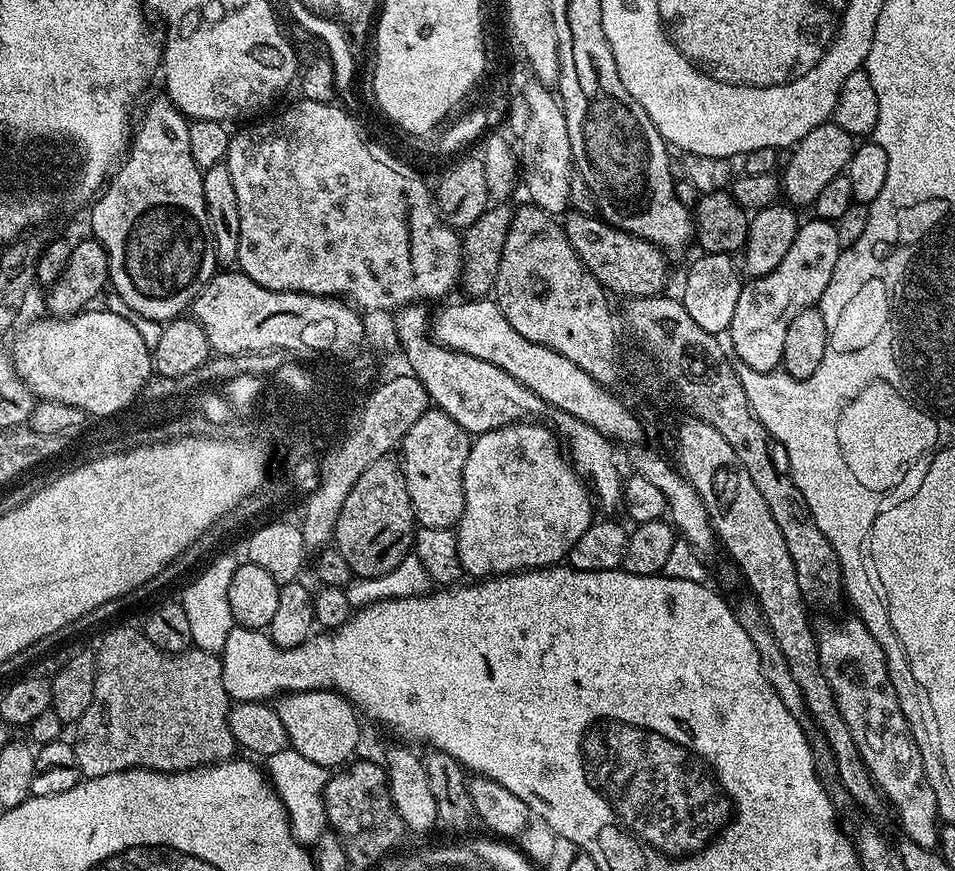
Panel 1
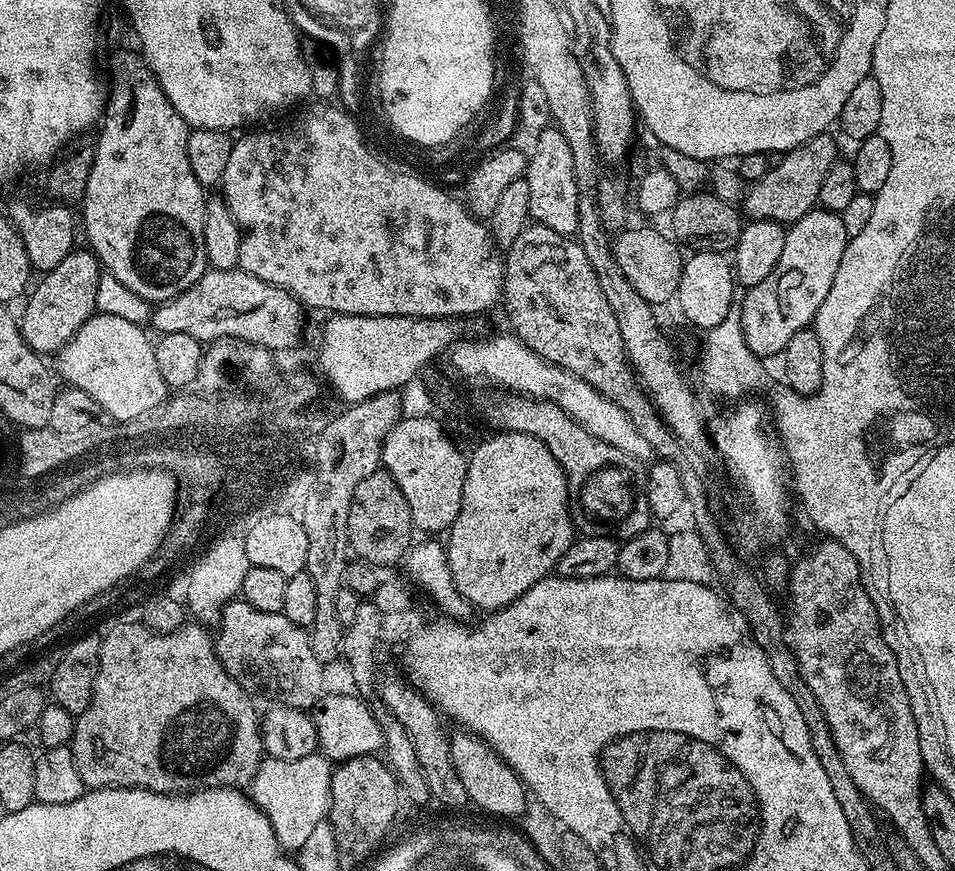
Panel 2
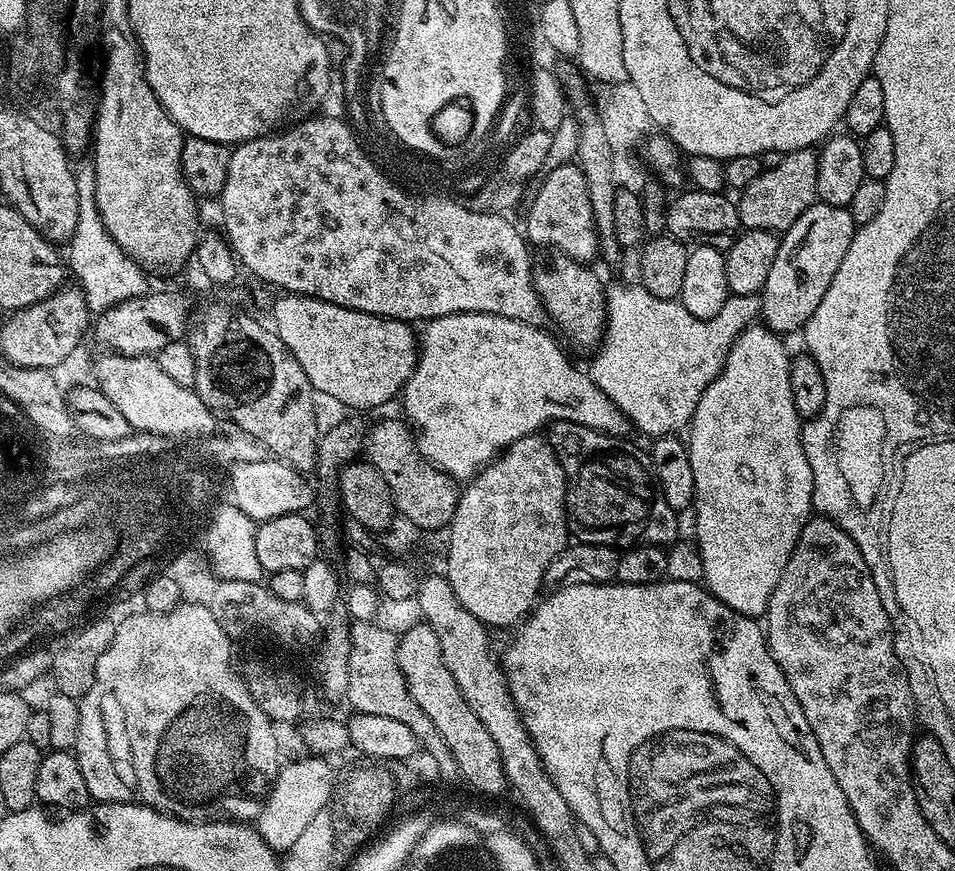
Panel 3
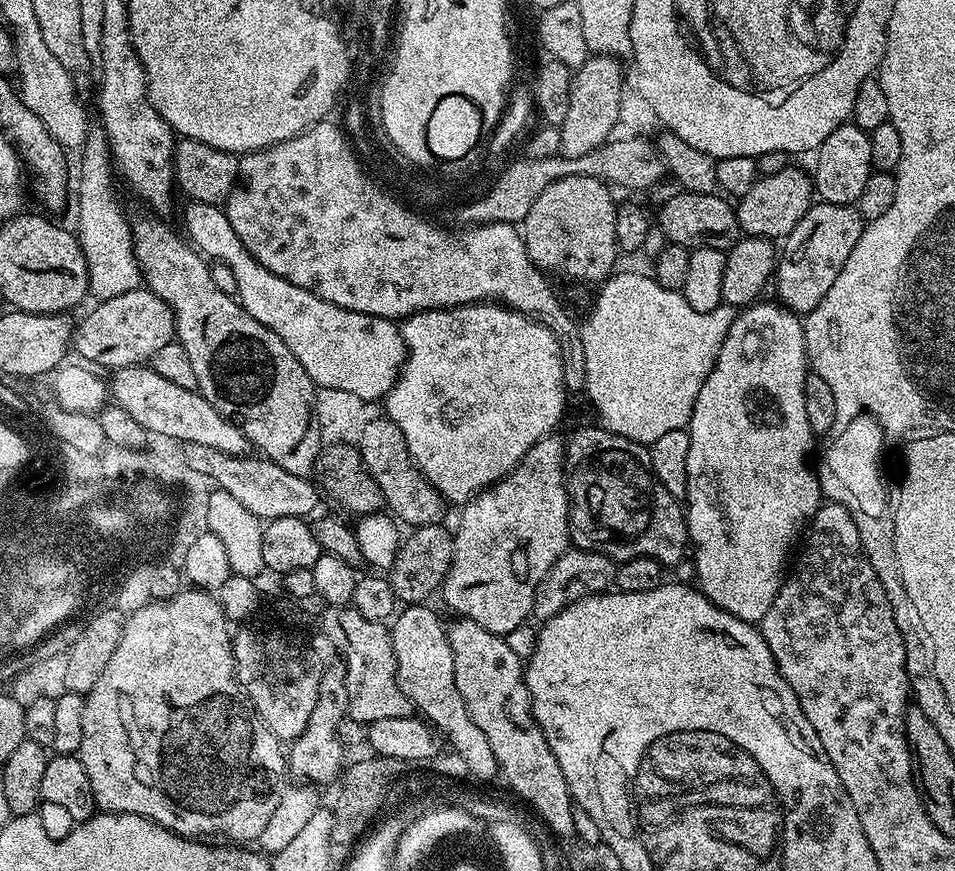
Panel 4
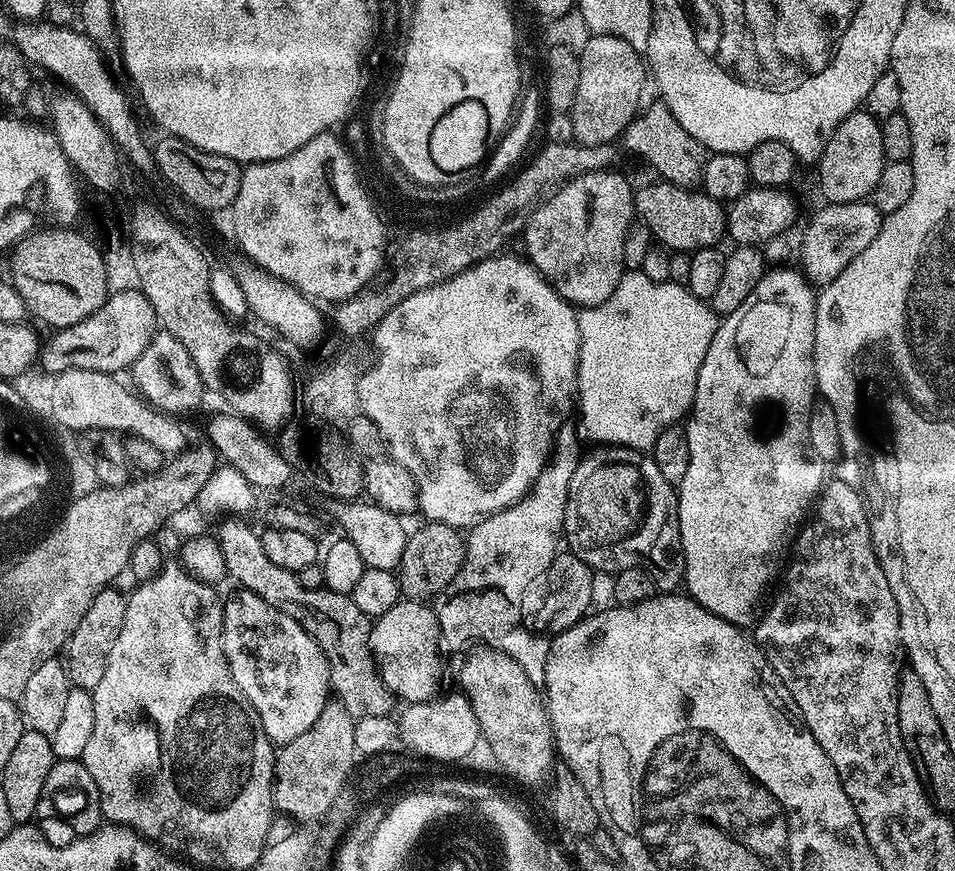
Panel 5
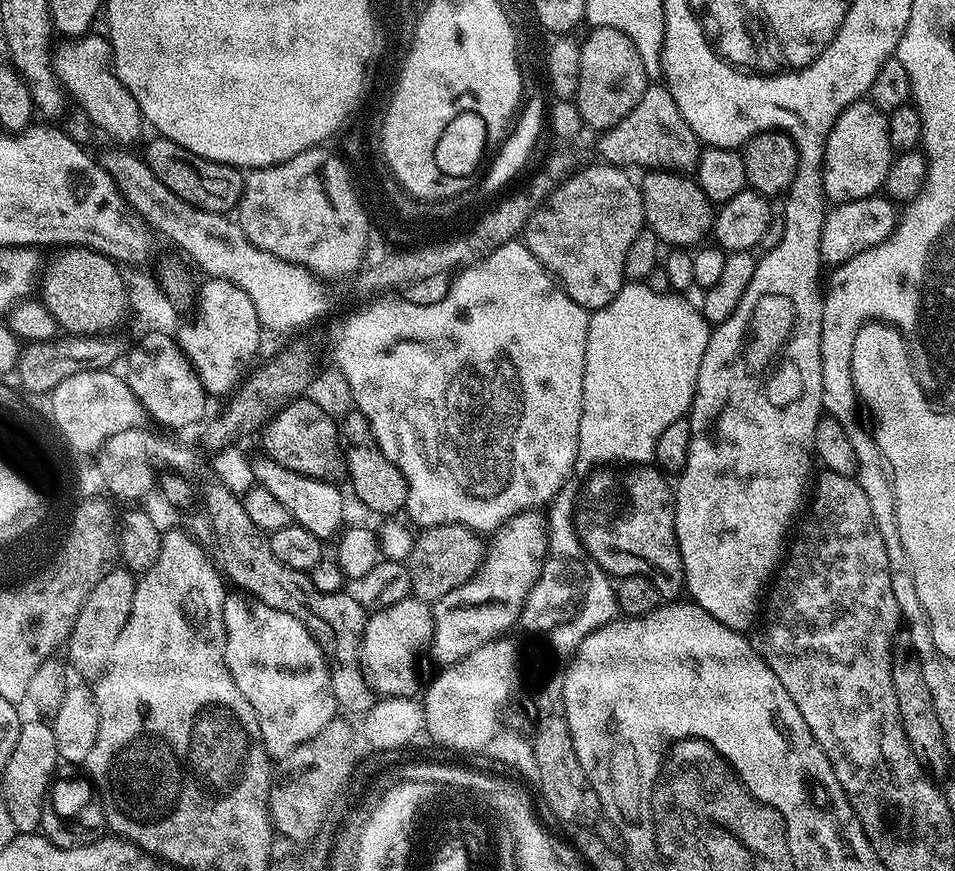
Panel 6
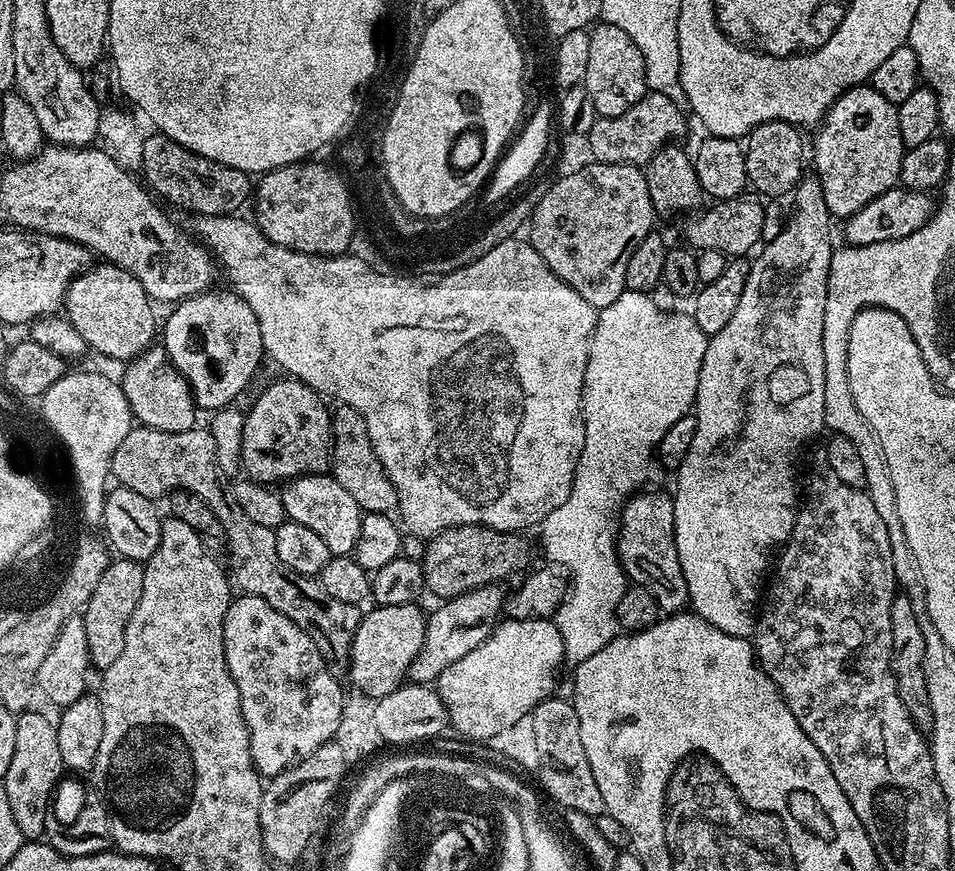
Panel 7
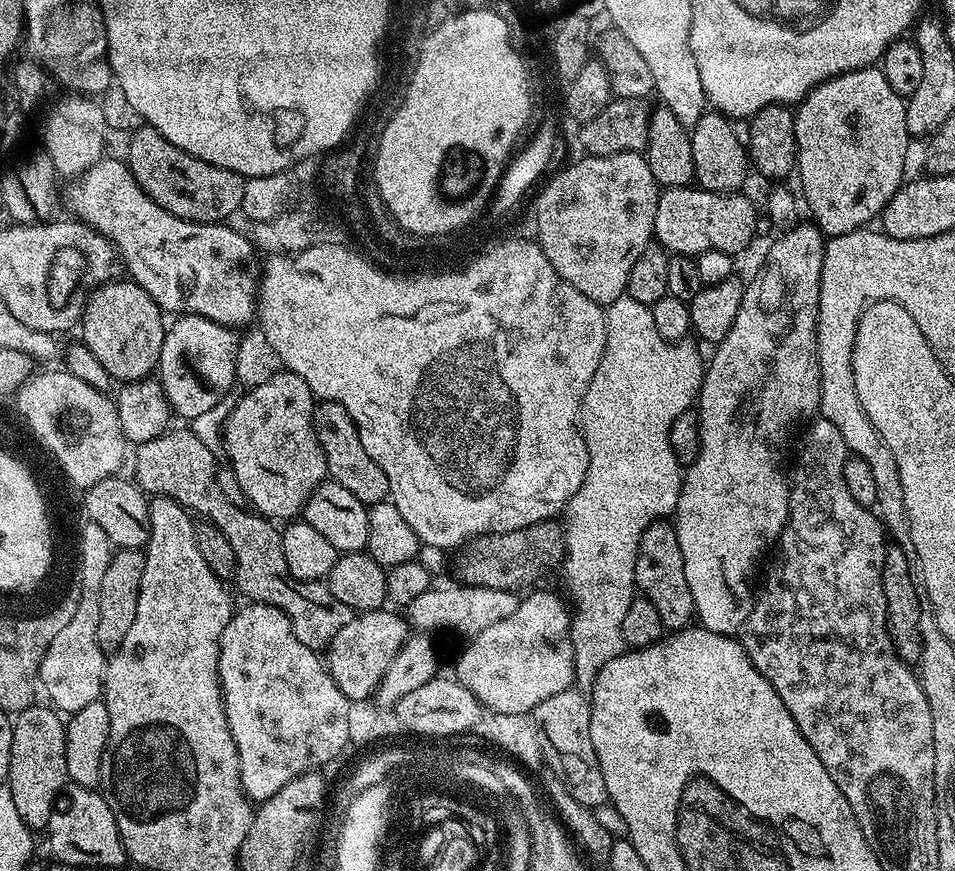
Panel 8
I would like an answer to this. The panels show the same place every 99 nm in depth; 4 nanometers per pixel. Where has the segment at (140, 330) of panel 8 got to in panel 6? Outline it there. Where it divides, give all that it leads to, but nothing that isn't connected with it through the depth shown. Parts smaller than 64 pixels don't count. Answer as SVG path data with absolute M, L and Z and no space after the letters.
M75 246L65 247L52 261L45 263L42 268L42 275L38 280L38 296L44 301L46 310L56 319L57 325L65 333L73 336L93 336L105 333L114 324L123 318L124 312L129 307L127 290L124 288L124 280L117 261L111 260L96 252L93 248L77 248Z

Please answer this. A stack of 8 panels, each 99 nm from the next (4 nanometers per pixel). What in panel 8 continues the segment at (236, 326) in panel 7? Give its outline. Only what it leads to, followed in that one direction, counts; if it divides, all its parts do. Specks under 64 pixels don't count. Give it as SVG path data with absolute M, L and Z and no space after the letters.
M180 314L175 317L176 320L167 325L166 331L164 333L164 341L162 342L162 354L160 355L160 363L158 365L158 379L160 385L162 386L162 390L166 394L166 398L170 402L170 406L172 407L173 413L177 417L180 416L184 419L184 422L191 422L198 418L198 414L206 414L206 410L214 410L214 406L218 406L218 402L222 402L225 396L229 395L233 391L233 386L237 383L236 378L236 355L238 354L239 344L241 337L237 335L233 329L227 328L226 326L222 326L218 322L214 322L210 318L206 318L205 316L189 316L187 314Z

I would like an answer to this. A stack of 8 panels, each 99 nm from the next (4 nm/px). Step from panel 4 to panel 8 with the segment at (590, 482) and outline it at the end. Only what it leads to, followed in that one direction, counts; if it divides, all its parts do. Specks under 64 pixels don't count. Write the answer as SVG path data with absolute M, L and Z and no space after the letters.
M667 519L657 520L640 535L640 553L636 556L636 587L650 602L654 602L654 606L658 606L665 629L679 630L693 623L696 607L690 586L686 586L682 546L678 546L675 523Z

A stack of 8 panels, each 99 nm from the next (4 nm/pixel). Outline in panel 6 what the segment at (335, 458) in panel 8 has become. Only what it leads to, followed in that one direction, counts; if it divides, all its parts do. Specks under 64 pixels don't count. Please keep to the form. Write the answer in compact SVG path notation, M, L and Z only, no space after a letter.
M355 410L349 411L339 425L340 435L346 445L348 458L347 479L352 480L352 492L372 512L377 512L381 518L395 517L396 511L403 509L408 503L408 484L404 475L389 462L386 454L376 445L372 428L368 419Z

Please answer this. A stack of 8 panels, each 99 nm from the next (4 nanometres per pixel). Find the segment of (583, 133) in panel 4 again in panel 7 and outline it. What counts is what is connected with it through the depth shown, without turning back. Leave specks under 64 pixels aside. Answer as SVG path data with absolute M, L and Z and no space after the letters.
M597 23L590 30L590 57L583 87L601 119L624 114L646 96L649 87L645 78L645 59L626 30L610 23Z

